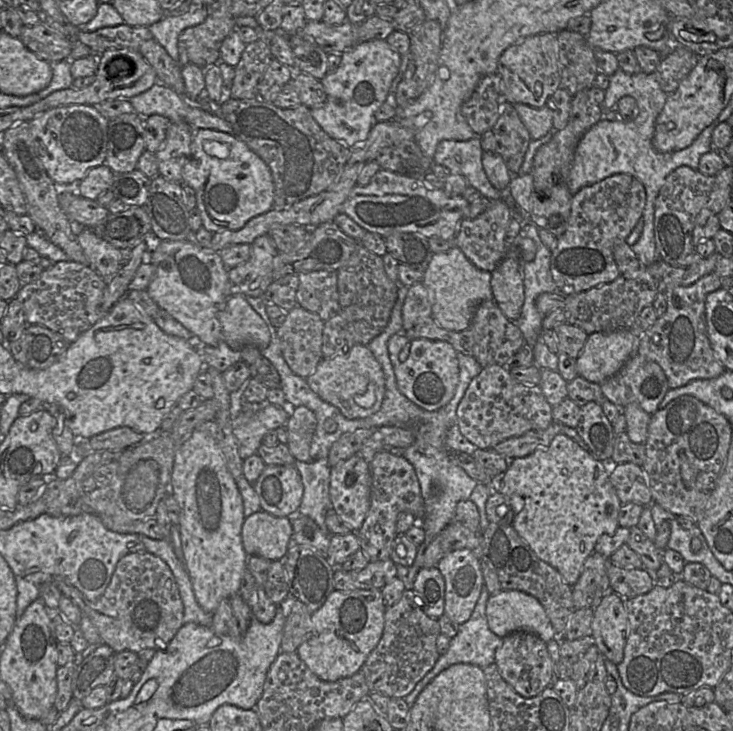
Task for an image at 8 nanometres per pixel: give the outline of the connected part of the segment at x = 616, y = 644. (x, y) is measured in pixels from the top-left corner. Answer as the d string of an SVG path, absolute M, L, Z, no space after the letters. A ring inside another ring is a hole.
M613 591L607 592L594 608L592 630L599 651L618 665L624 658L628 636L626 600Z

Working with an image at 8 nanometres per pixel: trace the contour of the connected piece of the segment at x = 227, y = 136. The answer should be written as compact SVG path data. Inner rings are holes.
M210 128L195 129L190 147L190 156L183 167L182 183L195 190L197 208L203 226L213 232L239 230L250 219L268 212L273 207L274 182L267 164L242 140L231 133Z

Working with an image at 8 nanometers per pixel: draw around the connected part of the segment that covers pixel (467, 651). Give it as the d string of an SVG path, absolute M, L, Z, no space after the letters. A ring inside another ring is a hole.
M484 585L471 617L468 621L459 626L458 633L450 640L447 652L439 656L433 668L416 684L412 692L403 698L409 708L414 705L418 695L431 682L431 680L451 665L467 663L485 668L495 662L495 652L501 645L502 638L494 634L488 626L486 606L489 597L489 591Z

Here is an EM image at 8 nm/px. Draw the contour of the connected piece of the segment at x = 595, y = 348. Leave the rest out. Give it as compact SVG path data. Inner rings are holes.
M630 330L589 334L576 359L578 376L601 384L616 374L637 351L637 340Z

